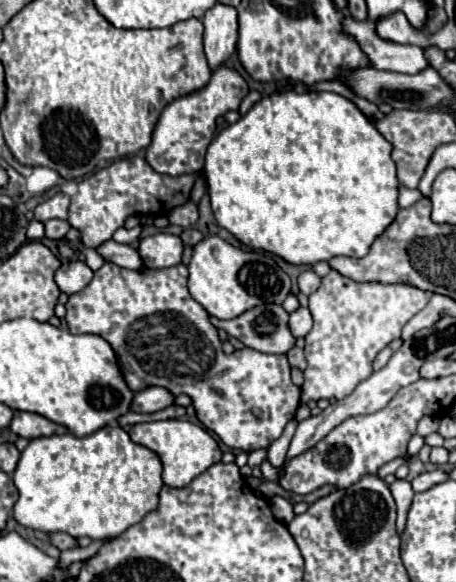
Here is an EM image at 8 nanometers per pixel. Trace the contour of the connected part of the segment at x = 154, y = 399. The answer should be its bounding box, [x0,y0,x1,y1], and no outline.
[131,386,175,414]

